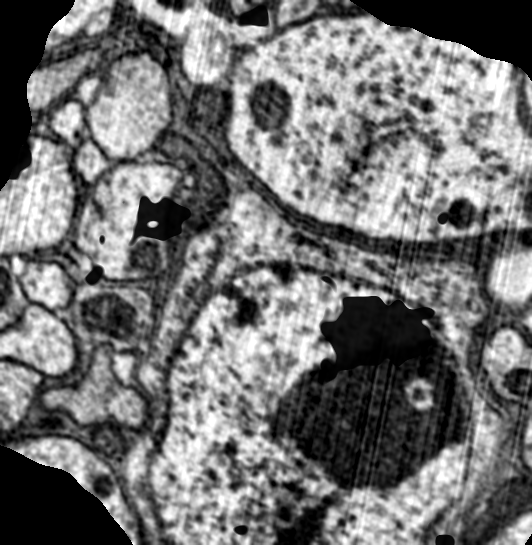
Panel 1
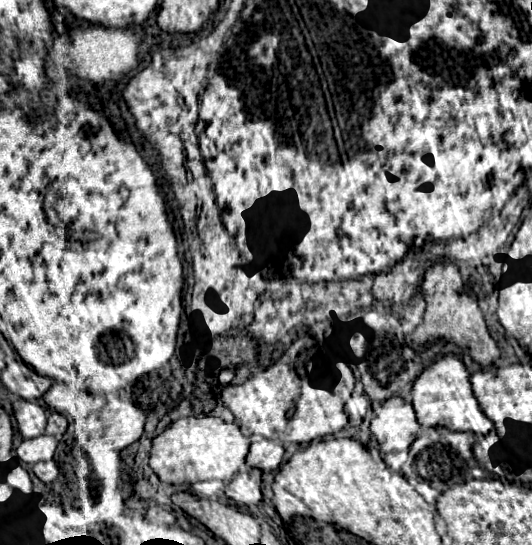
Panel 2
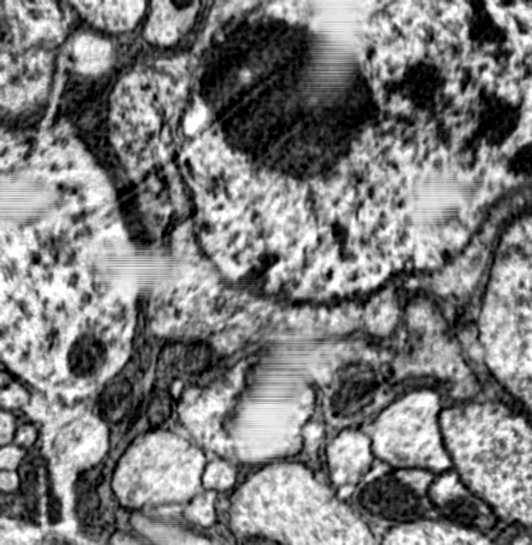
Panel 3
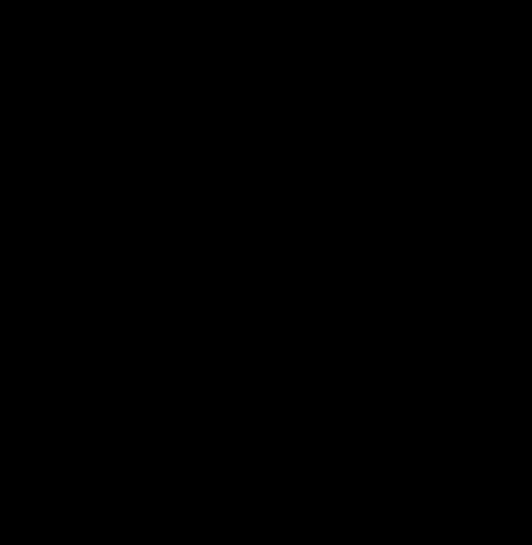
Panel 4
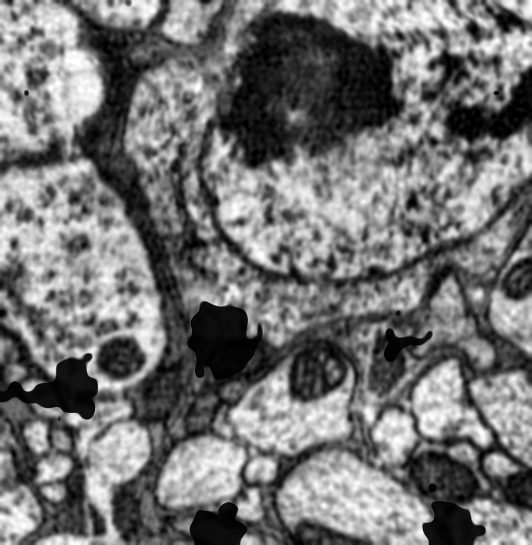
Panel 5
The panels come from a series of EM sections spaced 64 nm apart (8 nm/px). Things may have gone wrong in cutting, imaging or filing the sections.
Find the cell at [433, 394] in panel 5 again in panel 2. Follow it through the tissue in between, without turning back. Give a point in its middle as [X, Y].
[442, 398]

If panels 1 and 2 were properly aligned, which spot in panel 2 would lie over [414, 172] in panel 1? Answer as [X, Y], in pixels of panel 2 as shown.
[83, 190]

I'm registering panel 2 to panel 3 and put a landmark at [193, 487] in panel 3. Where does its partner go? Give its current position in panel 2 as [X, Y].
[235, 465]

